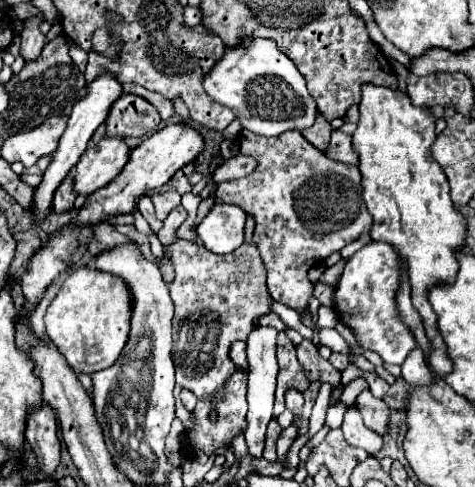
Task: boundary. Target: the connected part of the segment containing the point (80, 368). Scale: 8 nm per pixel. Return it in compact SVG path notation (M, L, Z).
M81 267L61 285L55 301L45 313L45 327L49 341L67 359L69 367L75 373L91 375L111 367L119 359L129 335L129 317L131 295L127 285L115 275Z

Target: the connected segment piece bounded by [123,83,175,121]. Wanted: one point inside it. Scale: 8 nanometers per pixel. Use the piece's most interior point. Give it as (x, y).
(164, 106)

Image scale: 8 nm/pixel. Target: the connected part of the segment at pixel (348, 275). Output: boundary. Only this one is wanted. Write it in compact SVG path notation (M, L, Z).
M371 241L347 260L335 287L335 309L339 319L353 329L363 349L379 353L389 365L401 365L407 353L417 347L409 329L395 313L395 291L399 285L399 263L395 259L395 251L389 243Z

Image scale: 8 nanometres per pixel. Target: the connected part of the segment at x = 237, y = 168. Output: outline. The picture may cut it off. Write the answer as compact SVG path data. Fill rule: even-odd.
M235 155L231 159L227 159L223 165L219 165L213 173L213 181L215 183L223 183L223 181L231 181L231 179L239 179L249 175L253 169L257 167L253 157L245 157L245 155Z

